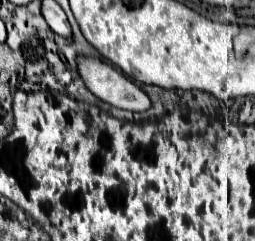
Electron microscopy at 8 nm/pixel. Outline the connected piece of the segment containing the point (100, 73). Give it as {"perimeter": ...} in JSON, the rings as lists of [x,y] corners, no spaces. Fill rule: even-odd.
{"perimeter":[[[78,55],[76,63],[84,85],[104,103],[128,111],[146,111],[150,107],[148,95],[112,65],[88,55]]]}

